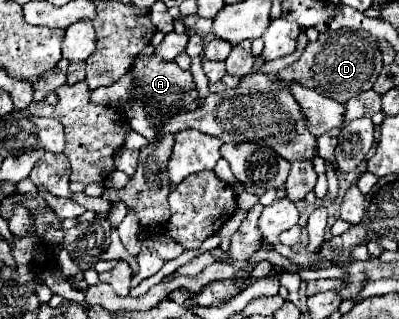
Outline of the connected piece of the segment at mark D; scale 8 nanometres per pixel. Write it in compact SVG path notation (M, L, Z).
M347 30L341 32L323 32L315 42L309 42L301 60L279 70L279 78L285 82L297 82L305 88L313 88L323 96L329 96L337 102L347 102L359 92L371 90L379 72L383 68L381 52L375 36L365 30Z

